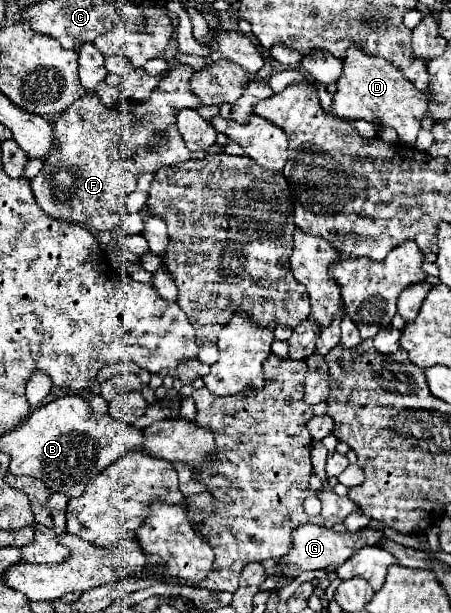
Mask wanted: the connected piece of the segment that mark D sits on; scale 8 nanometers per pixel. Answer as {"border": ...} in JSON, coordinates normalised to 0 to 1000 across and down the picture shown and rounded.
{"border":[[[774,77],[761,96],[761,122],[747,132],[747,152],[738,155],[734,184],[765,197],[805,194],[840,207],[871,207],[885,217],[894,237],[916,240],[925,214],[933,207],[933,191],[947,181],[947,155],[938,155],[876,106],[849,93],[809,90],[792,77]]]}

